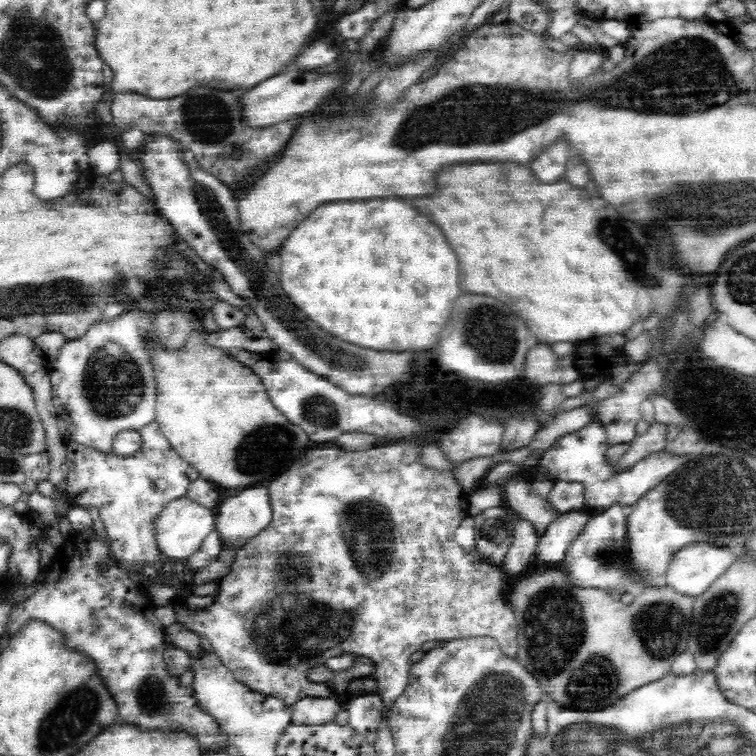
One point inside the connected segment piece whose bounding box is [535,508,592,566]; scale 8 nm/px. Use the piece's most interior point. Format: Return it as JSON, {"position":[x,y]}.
{"position":[552,547]}

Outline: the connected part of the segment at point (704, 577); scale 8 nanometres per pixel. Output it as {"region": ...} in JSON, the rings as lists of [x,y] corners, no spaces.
{"region":[[[692,542],[669,559],[668,568],[665,570],[666,582],[676,592],[686,596],[700,596],[715,580],[718,580],[735,560],[735,551],[731,548],[720,548],[718,545],[710,545],[704,542]]]}

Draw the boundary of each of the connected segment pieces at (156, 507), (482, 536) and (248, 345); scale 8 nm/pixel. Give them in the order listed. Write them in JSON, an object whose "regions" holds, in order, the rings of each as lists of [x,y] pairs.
{"regions":[[[[156,421],[144,426],[142,430],[139,430],[139,433],[142,437],[142,446],[132,456],[104,455],[101,454],[101,451],[66,441],[65,455],[69,472],[65,493],[67,501],[71,505],[92,511],[99,520],[108,541],[108,555],[116,566],[123,560],[128,560],[160,570],[165,558],[158,549],[155,540],[155,520],[170,502],[186,496],[191,484],[188,478],[190,466],[184,459],[180,458],[176,449],[172,448]]],[[[506,504],[497,508],[488,508],[474,517],[476,534],[476,551],[488,563],[500,564],[512,546],[514,540],[513,526],[520,520]]],[[[236,326],[236,328],[224,330],[220,329],[212,332],[208,336],[208,344],[216,345],[224,350],[242,349],[248,352],[270,352],[276,351],[278,347],[270,338],[256,338],[247,336],[244,333],[244,327]]]]}

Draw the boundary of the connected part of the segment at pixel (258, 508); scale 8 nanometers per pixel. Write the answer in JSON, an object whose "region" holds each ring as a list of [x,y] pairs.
{"region":[[[254,486],[246,488],[240,494],[230,494],[226,500],[221,500],[219,506],[214,510],[214,529],[220,534],[223,550],[242,549],[246,542],[254,536],[260,535],[272,521],[271,502],[269,502],[269,491],[266,486]]]}

